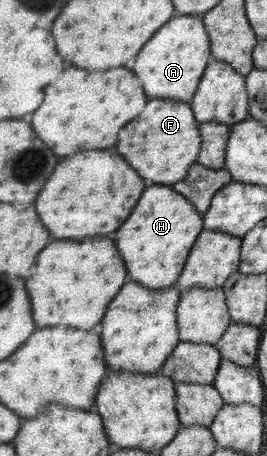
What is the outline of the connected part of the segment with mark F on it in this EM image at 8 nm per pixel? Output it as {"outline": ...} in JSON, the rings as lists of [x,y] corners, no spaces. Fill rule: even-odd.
{"outline":[[[150,100],[136,120],[130,120],[128,128],[120,132],[120,144],[116,144],[116,152],[120,152],[120,156],[128,160],[128,166],[144,180],[170,186],[182,180],[188,167],[196,160],[201,141],[197,123],[188,102]]]}

